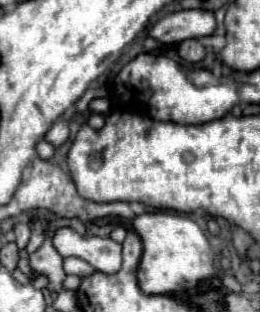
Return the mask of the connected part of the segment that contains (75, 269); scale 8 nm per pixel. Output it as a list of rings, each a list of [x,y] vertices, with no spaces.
[[[65,258],[63,260],[63,270],[65,270],[65,274],[75,274],[75,276],[89,276],[89,274],[93,274],[95,270],[93,270],[93,266],[89,266],[85,260],[81,260],[81,258]]]

